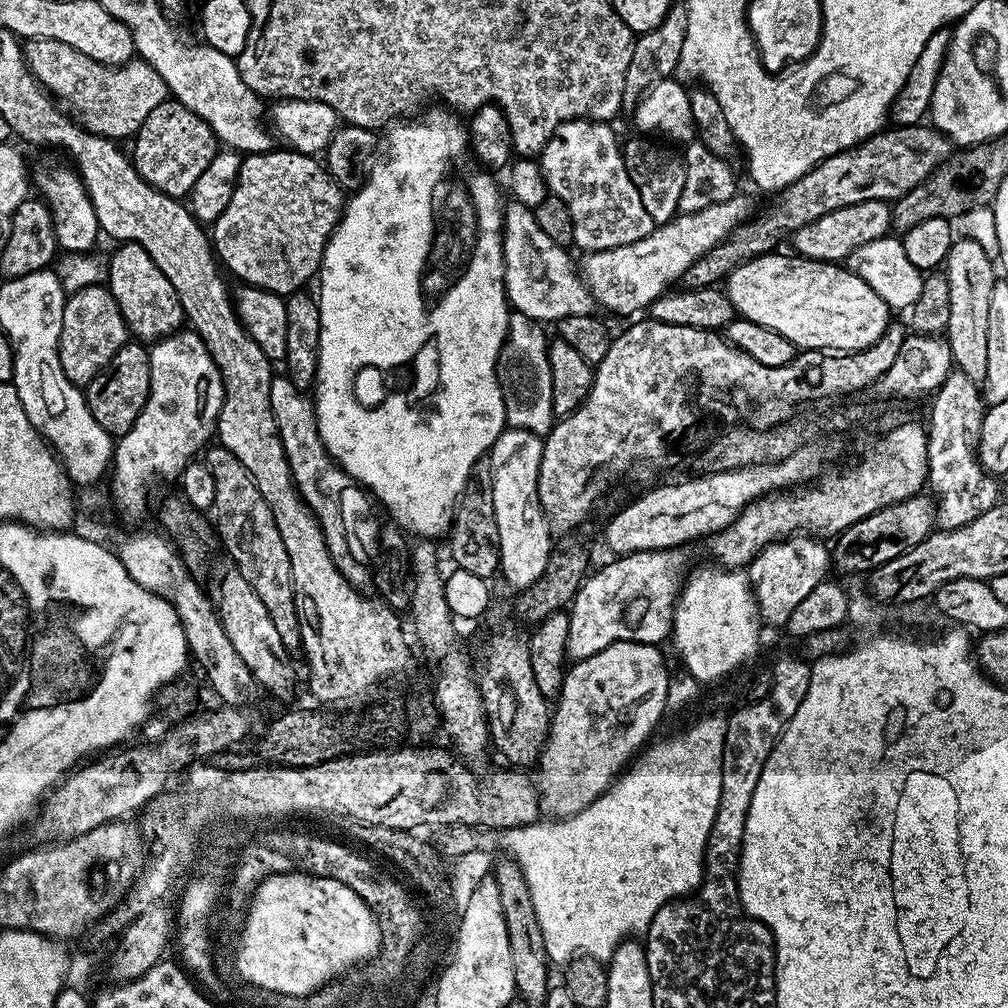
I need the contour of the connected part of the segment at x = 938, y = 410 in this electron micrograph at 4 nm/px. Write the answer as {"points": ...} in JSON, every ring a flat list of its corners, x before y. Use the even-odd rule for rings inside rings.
{"points":[[952,370,931,397,932,413,926,419,928,433,928,482,927,487,936,503,936,522,941,529,961,528,978,518,998,503,996,496,997,477,990,475,980,464,978,446,982,434,982,418,986,401,981,385,970,374]]}

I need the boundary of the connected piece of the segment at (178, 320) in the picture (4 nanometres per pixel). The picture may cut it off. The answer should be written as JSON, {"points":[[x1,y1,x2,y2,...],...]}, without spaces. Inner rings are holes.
{"points":[[121,243,120,248,106,260,106,287,112,291,118,302,118,310,122,310,122,318,126,322,129,333,137,341,155,342,172,332,181,331,185,323,184,307,178,302,178,294,174,286,170,286,170,278,154,266,150,254,137,244]]}

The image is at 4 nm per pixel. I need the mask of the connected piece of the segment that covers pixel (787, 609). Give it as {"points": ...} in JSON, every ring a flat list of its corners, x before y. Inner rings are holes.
{"points":[[808,534,789,536,766,546,747,565,746,575,752,596,760,609,760,619,765,625,787,625,790,614,814,586,821,584,830,572,830,548,823,539]]}

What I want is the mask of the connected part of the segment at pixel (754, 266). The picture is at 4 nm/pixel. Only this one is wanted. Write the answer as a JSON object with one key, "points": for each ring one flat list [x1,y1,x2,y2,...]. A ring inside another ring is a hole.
{"points":[[756,256,750,262,738,266,726,278,726,291,733,309,743,319,758,322,758,326,766,326,782,338,790,338,790,342,800,350,835,350,840,354,857,352,882,338,890,323,890,309,862,278,858,278,847,267,827,260,807,260,804,256]]}

